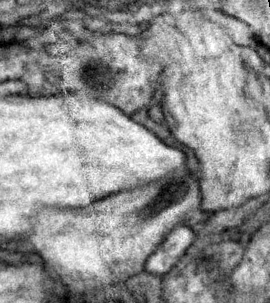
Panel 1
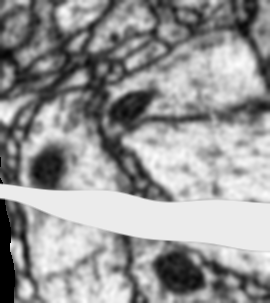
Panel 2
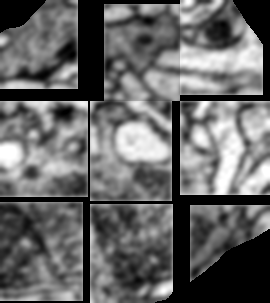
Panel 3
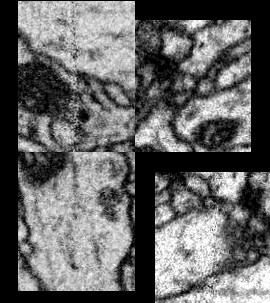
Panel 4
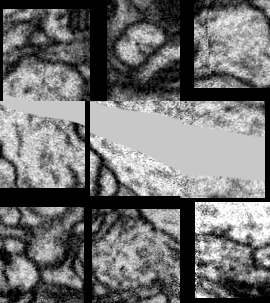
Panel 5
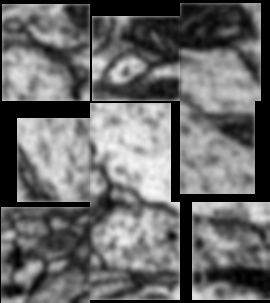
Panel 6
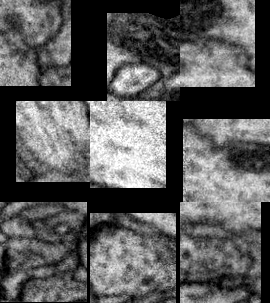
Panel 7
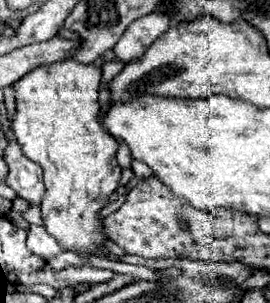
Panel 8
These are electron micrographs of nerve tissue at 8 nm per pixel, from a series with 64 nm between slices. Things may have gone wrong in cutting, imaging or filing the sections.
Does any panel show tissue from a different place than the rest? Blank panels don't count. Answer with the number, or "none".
3

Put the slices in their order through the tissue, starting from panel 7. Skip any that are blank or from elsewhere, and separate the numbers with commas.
7, 6, 5, 8, 1, 2, 4

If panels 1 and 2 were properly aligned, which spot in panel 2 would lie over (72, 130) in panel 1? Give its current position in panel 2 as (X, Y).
(218, 183)

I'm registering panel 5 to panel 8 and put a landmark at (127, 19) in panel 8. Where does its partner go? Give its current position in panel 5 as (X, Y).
(125, 22)

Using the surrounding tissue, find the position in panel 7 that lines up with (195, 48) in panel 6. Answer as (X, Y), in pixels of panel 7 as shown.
(182, 39)

